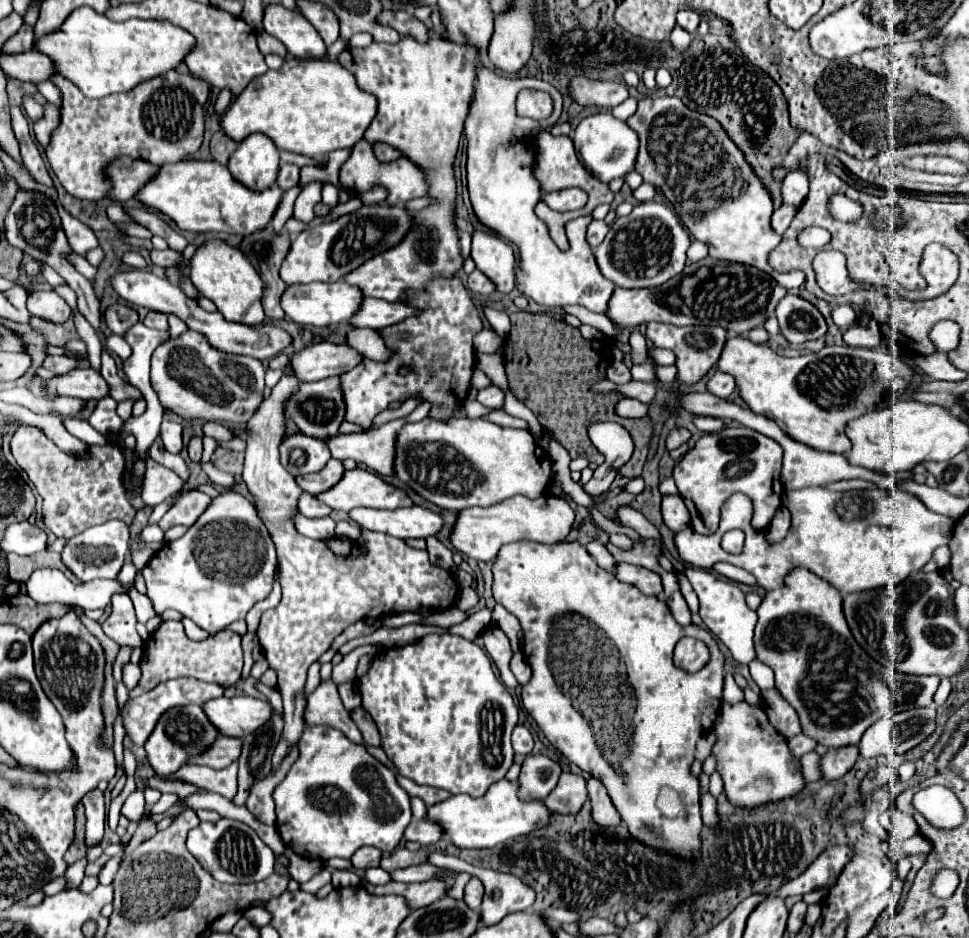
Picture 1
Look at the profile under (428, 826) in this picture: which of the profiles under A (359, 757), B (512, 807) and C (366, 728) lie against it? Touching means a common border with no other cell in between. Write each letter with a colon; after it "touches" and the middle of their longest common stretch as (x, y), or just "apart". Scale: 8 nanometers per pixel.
A: touches (406, 829)
B: touches (439, 823)
C: apart

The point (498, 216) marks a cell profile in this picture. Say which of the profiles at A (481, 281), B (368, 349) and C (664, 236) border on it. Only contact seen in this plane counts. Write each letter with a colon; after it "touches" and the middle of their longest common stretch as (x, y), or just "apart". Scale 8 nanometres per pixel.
A: apart
B: apart
C: touches (600, 270)

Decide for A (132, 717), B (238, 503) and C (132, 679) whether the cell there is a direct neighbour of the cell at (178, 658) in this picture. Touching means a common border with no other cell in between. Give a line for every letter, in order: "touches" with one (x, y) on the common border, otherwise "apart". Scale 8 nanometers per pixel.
A: touches (180, 677)
B: touches (218, 631)
C: touches (140, 677)

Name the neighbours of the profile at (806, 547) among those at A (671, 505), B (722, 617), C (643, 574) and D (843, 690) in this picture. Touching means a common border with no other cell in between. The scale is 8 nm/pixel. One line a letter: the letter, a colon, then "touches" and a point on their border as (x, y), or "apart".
A: touches (683, 528)
B: touches (697, 567)
C: apart
D: touches (810, 572)

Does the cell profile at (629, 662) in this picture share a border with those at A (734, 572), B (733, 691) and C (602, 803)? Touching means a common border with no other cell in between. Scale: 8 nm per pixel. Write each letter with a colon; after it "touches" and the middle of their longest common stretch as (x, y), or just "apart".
A: apart
B: touches (723, 686)
C: touches (609, 795)

